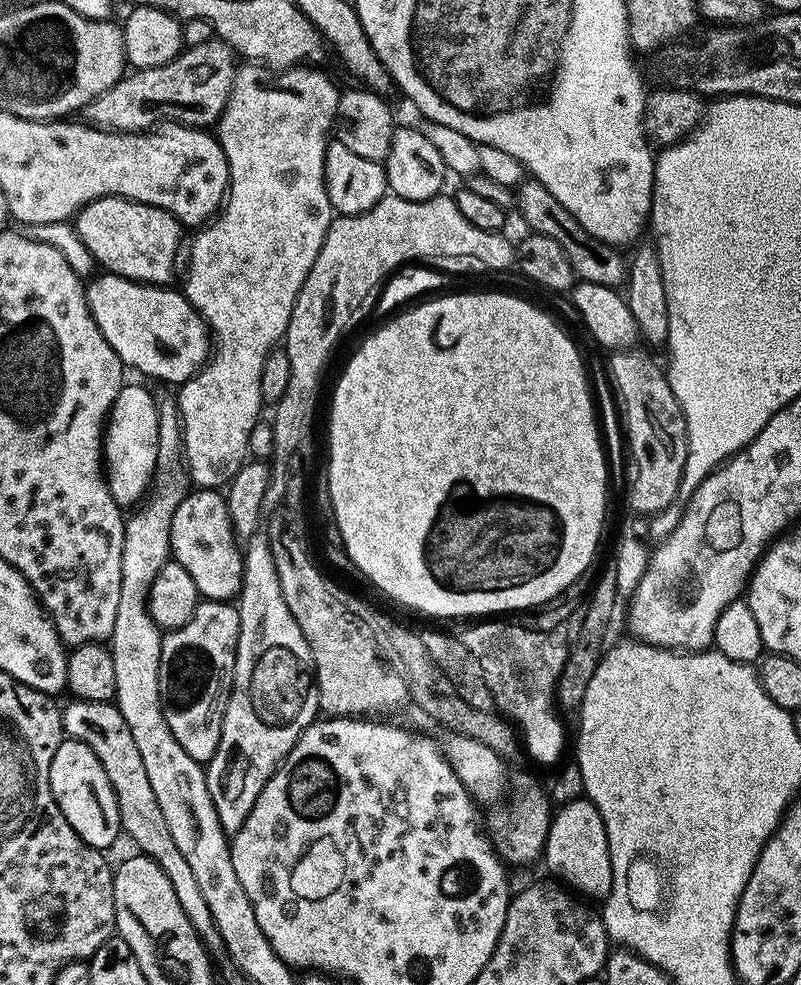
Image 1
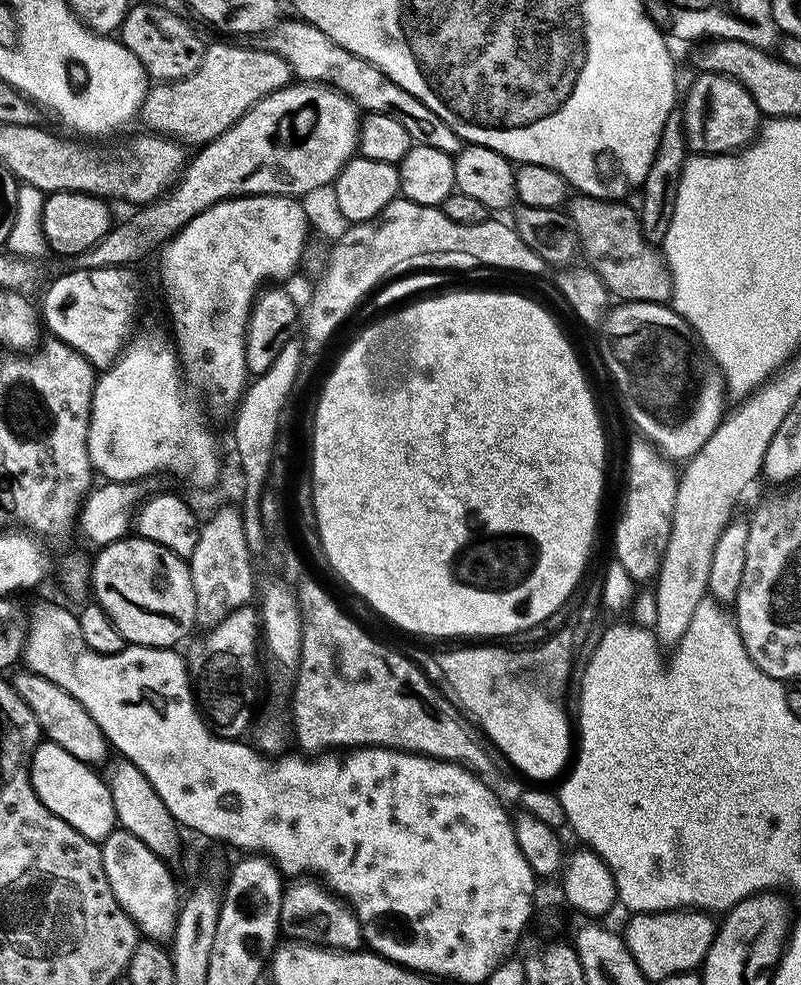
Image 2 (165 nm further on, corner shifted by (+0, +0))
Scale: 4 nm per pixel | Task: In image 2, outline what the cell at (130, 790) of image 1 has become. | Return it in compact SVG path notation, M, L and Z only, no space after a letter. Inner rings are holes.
M21 670L16 677L11 677L10 683L17 694L30 706L30 710L34 710L34 718L38 718L40 731L49 741L57 743L85 764L99 766L98 764L103 765L107 761L106 756L108 752L110 753L108 739L102 734L98 722L94 722L94 718L86 714L82 702L66 694L62 686L27 670Z

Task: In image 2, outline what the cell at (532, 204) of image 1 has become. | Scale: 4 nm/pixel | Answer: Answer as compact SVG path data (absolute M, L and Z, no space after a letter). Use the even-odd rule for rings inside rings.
M572 194L566 200L566 215L576 232L583 263L601 279L617 301L651 304L668 304L671 301L672 275L668 273L668 266L657 245L643 237L640 218L633 205L631 208L628 202Z

